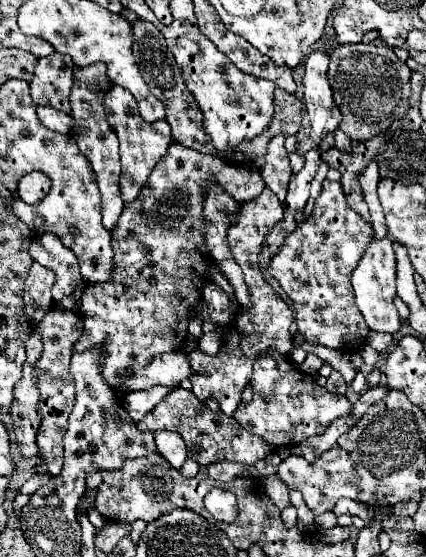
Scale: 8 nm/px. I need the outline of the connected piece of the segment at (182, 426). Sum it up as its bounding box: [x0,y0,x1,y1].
[137,387,271,465]

